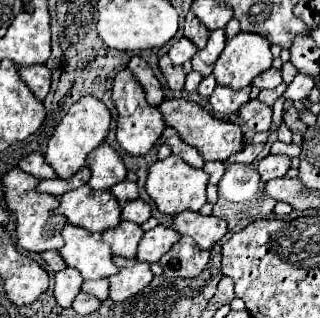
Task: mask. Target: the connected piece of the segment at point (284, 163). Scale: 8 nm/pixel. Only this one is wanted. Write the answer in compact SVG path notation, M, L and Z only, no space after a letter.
M269 154L267 158L263 158L259 162L259 174L261 174L263 182L285 176L289 168L291 168L291 158L289 156L273 156L273 154Z

